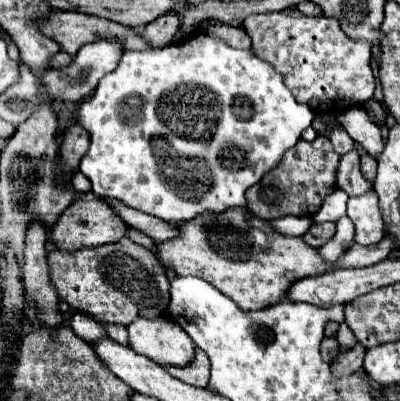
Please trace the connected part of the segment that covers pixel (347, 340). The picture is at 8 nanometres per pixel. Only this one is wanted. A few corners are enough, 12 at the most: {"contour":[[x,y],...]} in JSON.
{"contour":[[345,322],[339,325],[337,341],[351,348],[358,343]]}

